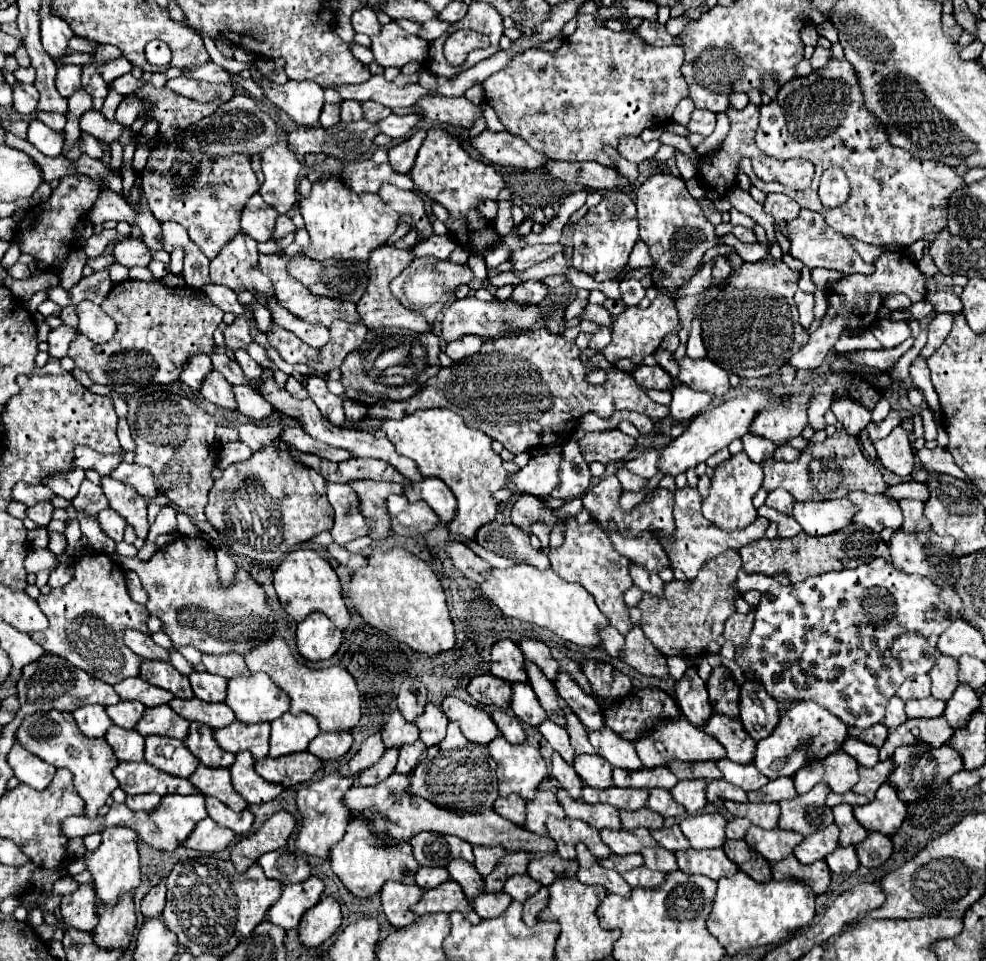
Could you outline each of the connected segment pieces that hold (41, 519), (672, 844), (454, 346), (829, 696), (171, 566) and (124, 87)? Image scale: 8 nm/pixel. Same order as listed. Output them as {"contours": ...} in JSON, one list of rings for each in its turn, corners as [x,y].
{"contours":[[[[42,501],[42,503],[36,503],[36,505],[28,507],[26,515],[28,515],[34,523],[38,523],[38,525],[48,525],[50,519],[52,519],[52,509],[54,509],[54,507],[52,507],[50,501]]],[[[670,825],[670,827],[662,827],[658,831],[652,831],[652,837],[656,839],[656,843],[660,847],[670,849],[670,851],[678,851],[678,849],[690,847],[688,839],[682,835],[682,831],[680,831],[678,825]]],[[[470,335],[470,337],[462,337],[462,339],[456,339],[456,341],[450,341],[448,347],[446,347],[446,353],[448,357],[452,357],[454,361],[460,361],[460,359],[466,359],[470,355],[476,355],[482,347],[482,339]]],[[[876,557],[874,561],[870,561],[868,565],[860,565],[858,569],[844,569],[840,573],[824,573],[824,575],[810,577],[810,579],[794,583],[794,585],[774,585],[774,587],[770,587],[770,591],[762,595],[762,599],[756,607],[756,621],[754,621],[752,633],[748,637],[748,643],[746,643],[746,653],[742,657],[738,657],[736,663],[742,667],[746,679],[756,677],[764,683],[766,691],[780,703],[780,709],[786,709],[792,701],[798,701],[798,699],[812,699],[818,705],[826,707],[836,717],[840,717],[846,725],[866,729],[866,727],[876,725],[884,719],[884,707],[886,707],[888,699],[896,693],[896,689],[908,677],[928,673],[932,669],[932,665],[936,663],[936,657],[938,657],[936,641],[942,635],[942,631],[954,619],[960,617],[958,615],[960,607],[962,607],[962,601],[950,585],[938,585],[938,583],[934,585],[932,579],[926,579],[926,577],[920,577],[920,575],[906,575],[902,569],[894,567],[894,563],[888,563],[884,557]]],[[[178,537],[174,543],[158,549],[150,561],[116,554],[113,560],[123,570],[134,571],[140,577],[142,587],[148,593],[146,609],[152,617],[162,621],[162,631],[172,639],[176,649],[192,645],[202,653],[222,655],[236,651],[246,655],[256,641],[272,637],[276,631],[272,611],[266,605],[266,595],[246,569],[238,569],[238,583],[230,589],[220,587],[216,577],[216,555],[204,539]]],[[[126,73],[126,75],[122,75],[122,77],[118,77],[118,79],[112,81],[112,89],[116,89],[122,95],[134,93],[134,91],[138,91],[138,87],[144,87],[144,85],[146,85],[146,79],[144,77],[138,79],[132,73]]]]}

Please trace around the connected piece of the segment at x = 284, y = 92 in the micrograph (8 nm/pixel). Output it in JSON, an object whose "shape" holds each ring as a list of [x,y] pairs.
{"shape":[[[264,76],[254,79],[261,86],[266,97],[286,111],[296,123],[304,127],[314,127],[318,123],[320,111],[324,107],[324,89],[314,81],[288,81],[284,85],[272,83]]]}

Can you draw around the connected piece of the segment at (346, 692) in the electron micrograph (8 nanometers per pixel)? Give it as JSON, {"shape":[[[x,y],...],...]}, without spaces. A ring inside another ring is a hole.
{"shape":[[[282,637],[262,641],[250,655],[244,657],[250,673],[264,671],[272,677],[272,681],[290,697],[290,713],[298,715],[300,711],[310,713],[318,719],[322,731],[336,731],[336,729],[352,729],[358,725],[362,709],[360,709],[360,693],[356,689],[356,681],[352,675],[338,665],[324,667],[324,669],[310,669],[298,663]]]}

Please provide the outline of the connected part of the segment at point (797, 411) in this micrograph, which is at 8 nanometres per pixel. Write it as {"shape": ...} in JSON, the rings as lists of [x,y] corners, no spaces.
{"shape":[[[814,377],[810,383],[806,383],[804,389],[790,395],[790,403],[784,405],[784,397],[780,397],[778,407],[770,407],[758,413],[754,419],[750,433],[766,437],[774,441],[776,445],[784,445],[790,437],[800,435],[802,429],[808,425],[806,417],[806,405],[810,401],[810,395],[816,385],[822,385],[824,377]]]}

